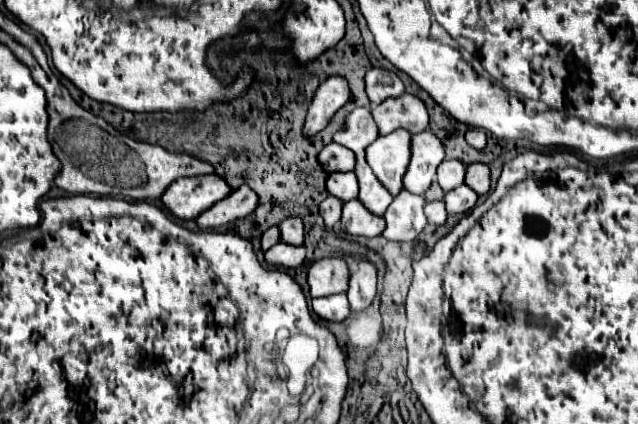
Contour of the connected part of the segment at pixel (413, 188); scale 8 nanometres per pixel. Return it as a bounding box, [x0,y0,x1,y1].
[404,131,444,195]

